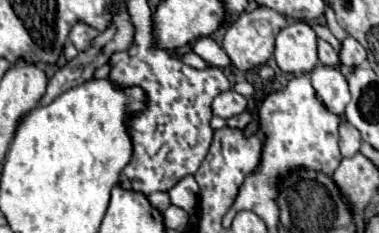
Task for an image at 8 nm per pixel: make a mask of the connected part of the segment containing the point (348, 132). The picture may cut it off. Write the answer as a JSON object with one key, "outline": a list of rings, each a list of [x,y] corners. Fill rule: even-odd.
{"outline":[[[348,121],[340,123],[340,151],[342,157],[352,157],[360,149],[360,133]]]}

